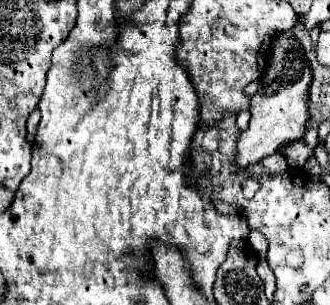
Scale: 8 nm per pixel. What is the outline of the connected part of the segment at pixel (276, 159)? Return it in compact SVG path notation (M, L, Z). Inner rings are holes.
M276 152L264 158L260 164L269 172L273 174L282 173L289 169L287 161L284 156Z

